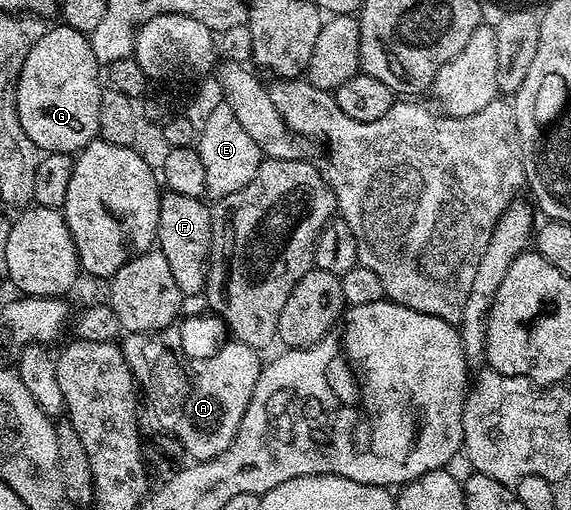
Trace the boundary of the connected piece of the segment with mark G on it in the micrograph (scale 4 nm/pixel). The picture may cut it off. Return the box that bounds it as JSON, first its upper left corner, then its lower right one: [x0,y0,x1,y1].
[17,24,103,154]

